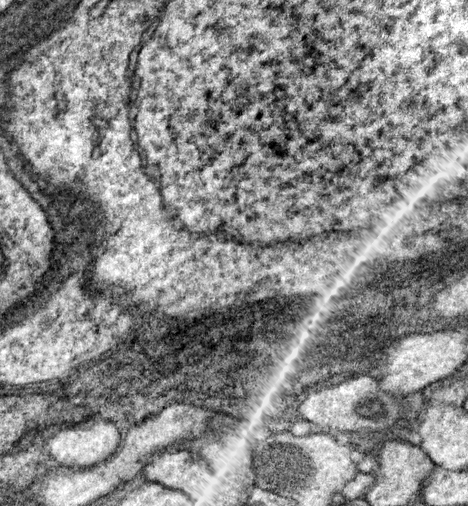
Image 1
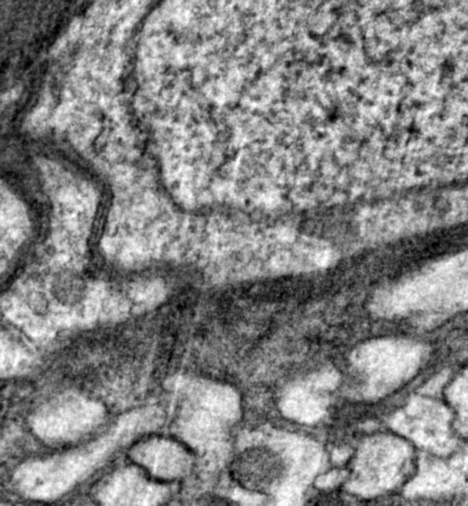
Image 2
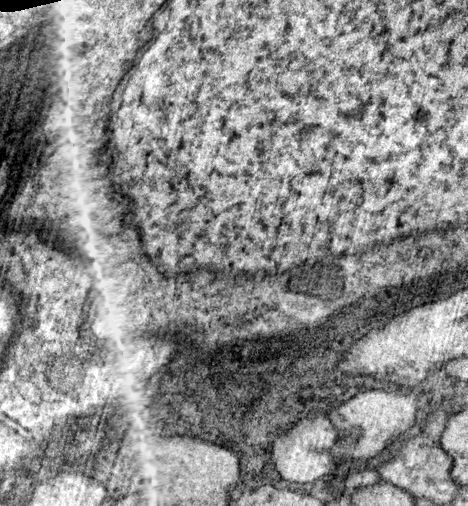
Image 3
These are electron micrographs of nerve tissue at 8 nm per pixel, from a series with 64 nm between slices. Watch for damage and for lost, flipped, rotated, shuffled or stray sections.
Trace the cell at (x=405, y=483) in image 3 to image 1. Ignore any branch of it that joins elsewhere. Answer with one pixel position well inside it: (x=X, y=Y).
(x=455, y=441)

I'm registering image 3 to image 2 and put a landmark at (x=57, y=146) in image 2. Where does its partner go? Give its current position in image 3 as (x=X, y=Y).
(x=40, y=235)

